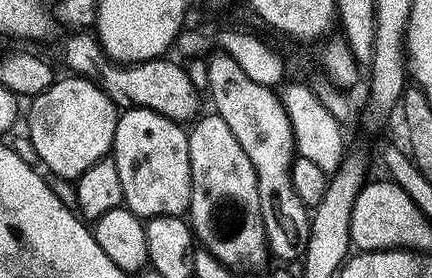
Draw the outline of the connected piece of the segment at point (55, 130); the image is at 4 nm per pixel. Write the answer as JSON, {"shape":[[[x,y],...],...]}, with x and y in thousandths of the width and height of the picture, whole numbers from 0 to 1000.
{"shape":[[[176,266],[150,273],[155,277],[148,288],[130,284],[102,331],[69,349],[72,392],[65,403],[60,392],[58,432],[63,417],[63,489],[72,500],[74,540],[90,558],[93,583],[102,590],[97,601],[111,622],[118,615],[127,633],[148,633],[157,655],[171,655],[188,626],[197,626],[197,612],[231,586],[245,565],[238,561],[245,547],[250,558],[259,543],[280,403],[264,363],[248,345],[245,324],[218,284]]]}

